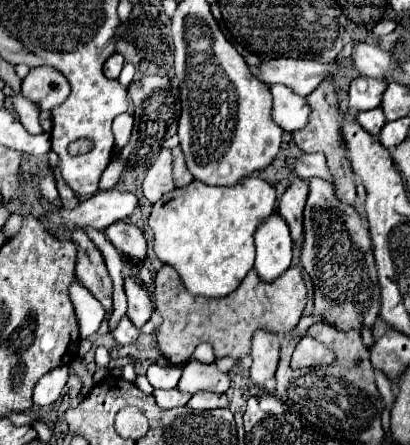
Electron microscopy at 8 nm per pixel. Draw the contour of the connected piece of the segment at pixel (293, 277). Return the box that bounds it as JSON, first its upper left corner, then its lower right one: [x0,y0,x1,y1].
[154,264,307,366]

